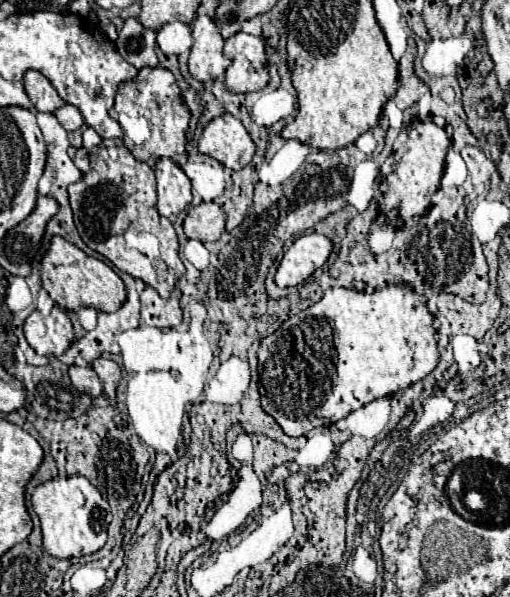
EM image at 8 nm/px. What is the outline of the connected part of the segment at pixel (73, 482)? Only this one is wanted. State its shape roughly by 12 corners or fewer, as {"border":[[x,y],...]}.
{"border":[[86,476],[36,486],[44,550],[56,558],[106,544],[110,504]]}

